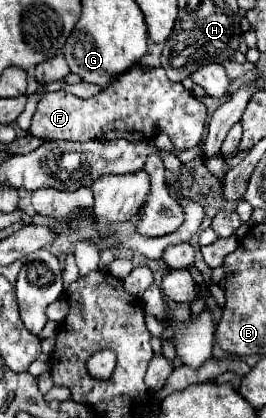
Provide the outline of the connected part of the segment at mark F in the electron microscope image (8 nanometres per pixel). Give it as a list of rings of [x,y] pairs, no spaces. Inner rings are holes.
[[[134,65],[100,93],[90,99],[80,99],[66,91],[46,93],[38,101],[38,111],[32,119],[32,135],[44,141],[112,141],[128,139],[142,141],[152,139],[156,129],[166,131],[178,151],[196,147],[206,125],[206,105],[200,103],[182,83],[174,83],[166,77],[162,67]]]

